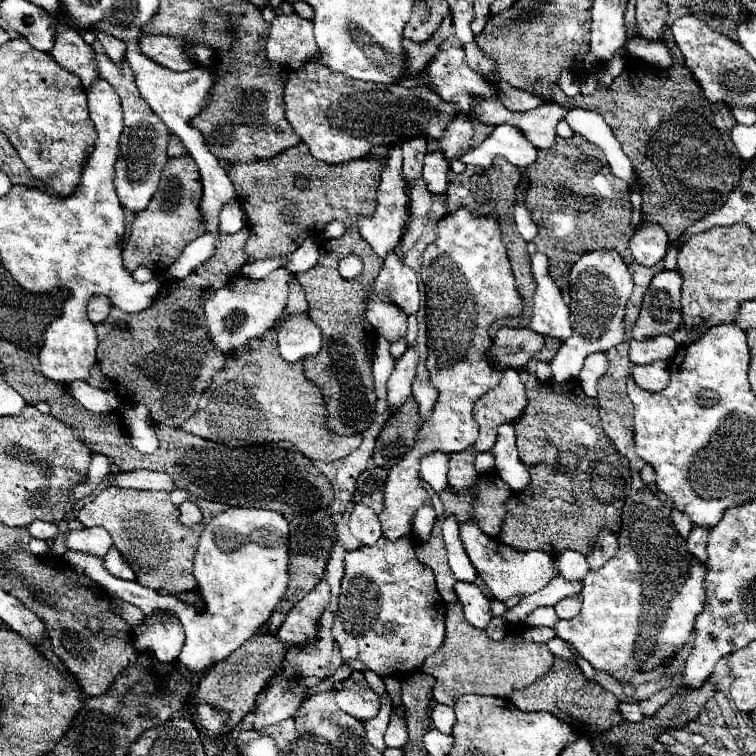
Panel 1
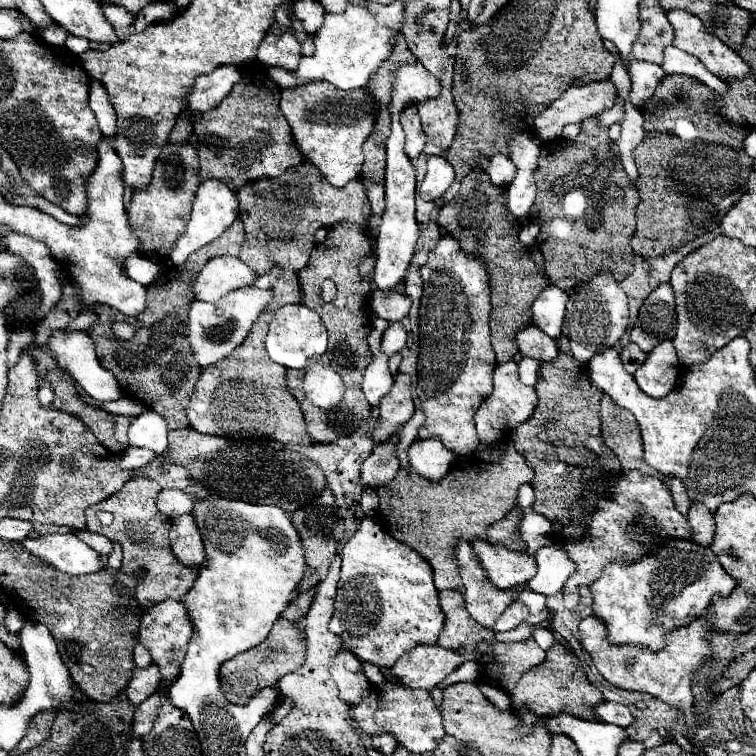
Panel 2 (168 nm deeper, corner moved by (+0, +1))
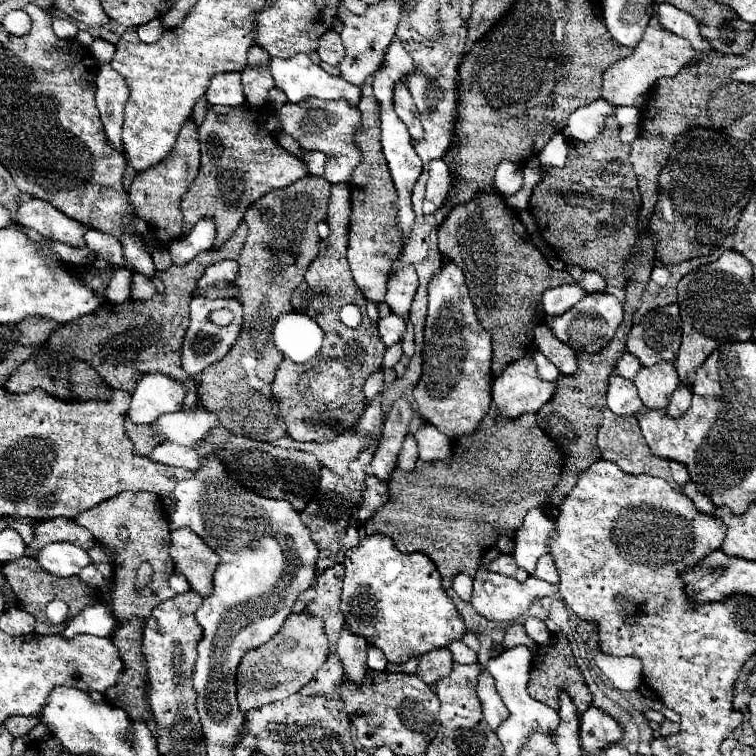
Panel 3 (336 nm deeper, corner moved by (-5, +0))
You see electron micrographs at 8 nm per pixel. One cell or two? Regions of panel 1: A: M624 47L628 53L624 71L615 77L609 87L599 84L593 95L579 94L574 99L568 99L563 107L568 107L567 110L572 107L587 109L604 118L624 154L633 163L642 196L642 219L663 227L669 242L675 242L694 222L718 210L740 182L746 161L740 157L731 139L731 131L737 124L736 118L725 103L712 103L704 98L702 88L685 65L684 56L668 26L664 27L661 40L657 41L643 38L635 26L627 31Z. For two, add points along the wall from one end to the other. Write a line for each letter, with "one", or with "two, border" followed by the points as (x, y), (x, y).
A: two, border (661, 40), (671, 54), (672, 61), (667, 67), (661, 68), (641, 58), (628, 55)

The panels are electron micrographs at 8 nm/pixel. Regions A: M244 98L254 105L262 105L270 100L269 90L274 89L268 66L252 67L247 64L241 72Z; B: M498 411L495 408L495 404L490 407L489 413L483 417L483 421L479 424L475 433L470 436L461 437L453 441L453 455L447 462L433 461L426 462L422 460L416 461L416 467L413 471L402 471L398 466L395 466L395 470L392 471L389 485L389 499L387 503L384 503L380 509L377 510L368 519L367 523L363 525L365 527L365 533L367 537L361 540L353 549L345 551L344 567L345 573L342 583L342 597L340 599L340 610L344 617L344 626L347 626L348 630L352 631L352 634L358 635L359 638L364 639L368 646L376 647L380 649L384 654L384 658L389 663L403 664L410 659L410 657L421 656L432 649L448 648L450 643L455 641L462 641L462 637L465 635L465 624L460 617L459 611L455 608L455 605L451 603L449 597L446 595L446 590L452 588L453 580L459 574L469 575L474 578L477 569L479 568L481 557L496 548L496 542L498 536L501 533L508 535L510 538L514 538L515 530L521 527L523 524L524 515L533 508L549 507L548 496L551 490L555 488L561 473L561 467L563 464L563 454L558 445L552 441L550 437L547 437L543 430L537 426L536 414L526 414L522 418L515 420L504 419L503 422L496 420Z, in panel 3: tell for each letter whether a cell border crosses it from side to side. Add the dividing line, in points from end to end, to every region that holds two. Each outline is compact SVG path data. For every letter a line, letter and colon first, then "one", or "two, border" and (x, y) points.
A: one
B: two, border (367, 535), (384, 532), (400, 551), (422, 552), (436, 567), (441, 585), (446, 589)

